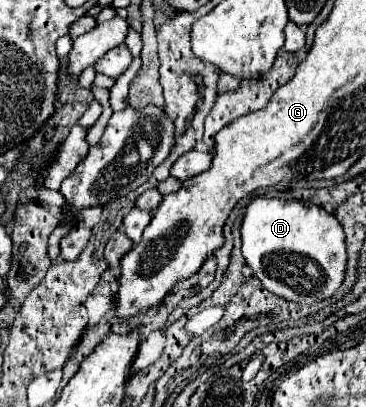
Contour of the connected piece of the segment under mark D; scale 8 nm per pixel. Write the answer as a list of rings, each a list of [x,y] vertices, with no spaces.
[[[255,198],[247,208],[241,222],[241,242],[243,256],[247,266],[253,268],[255,276],[261,284],[295,304],[313,304],[317,300],[325,300],[333,296],[345,274],[345,236],[343,228],[333,214],[327,214],[321,206],[303,200],[283,200],[283,198]]]

